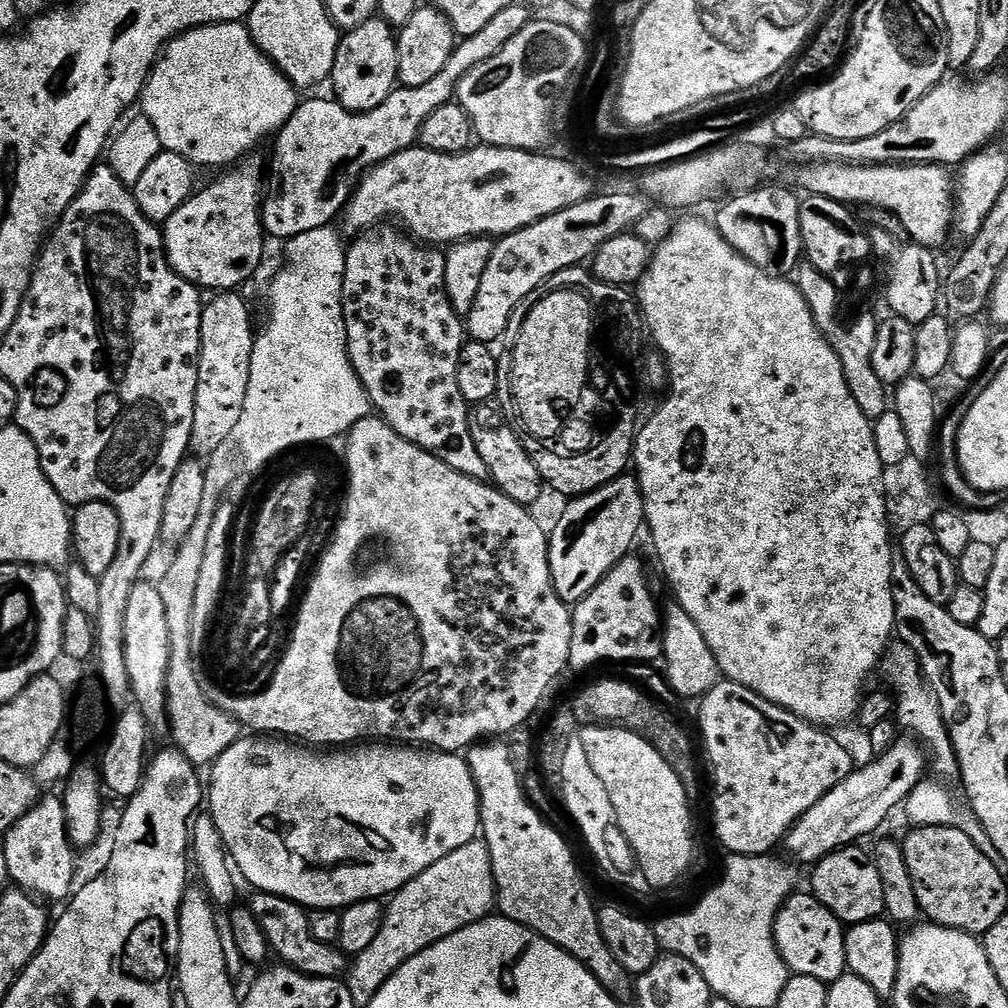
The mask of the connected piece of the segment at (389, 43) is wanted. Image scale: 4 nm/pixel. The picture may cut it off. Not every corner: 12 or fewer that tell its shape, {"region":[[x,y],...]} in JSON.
{"region":[[383,18],[341,35],[330,85],[351,112],[386,102],[400,75]]}

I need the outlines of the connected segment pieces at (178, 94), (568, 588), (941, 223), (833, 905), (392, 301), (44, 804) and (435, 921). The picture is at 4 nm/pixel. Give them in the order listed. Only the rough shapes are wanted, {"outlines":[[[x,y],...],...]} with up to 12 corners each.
{"outlines":[[[243,23],[169,40],[138,101],[163,151],[235,165],[298,90]],[[625,474],[569,499],[550,528],[574,606],[633,551],[644,494]],[[942,164],[799,169],[805,193],[869,204],[939,250],[954,232],[954,176]],[[860,846],[816,861],[811,895],[845,925],[885,915],[882,874]],[[347,245],[349,360],[399,436],[489,479],[458,386],[446,255]],[[59,795],[2,840],[8,878],[45,901],[73,895],[78,856]],[[483,839],[387,901],[346,986],[358,1006],[497,904]]]}

